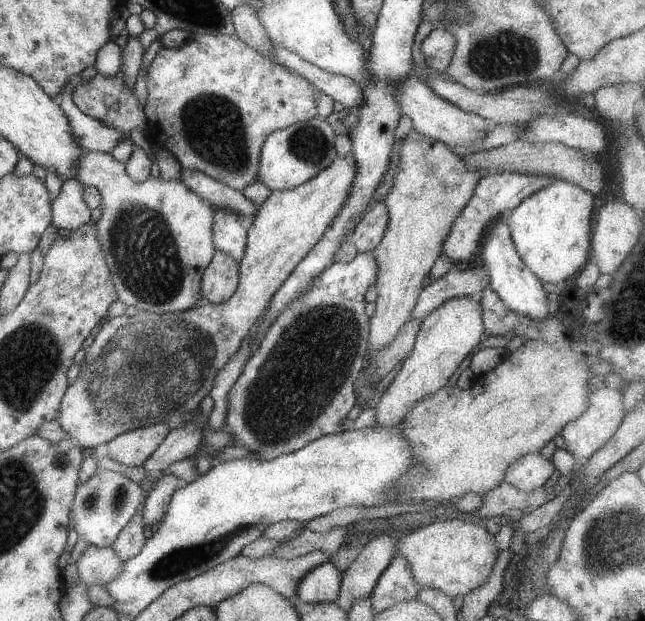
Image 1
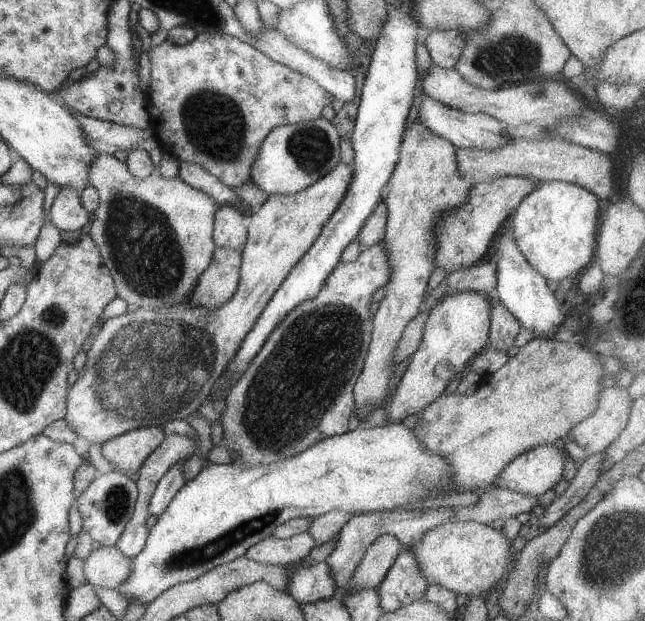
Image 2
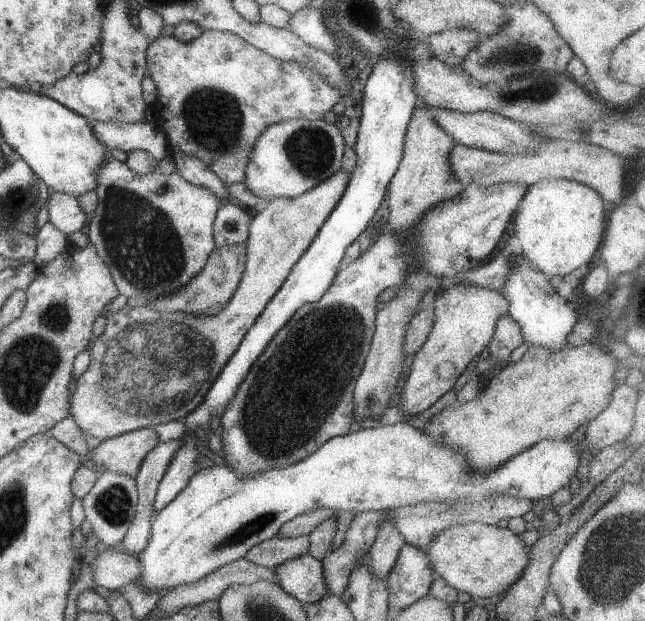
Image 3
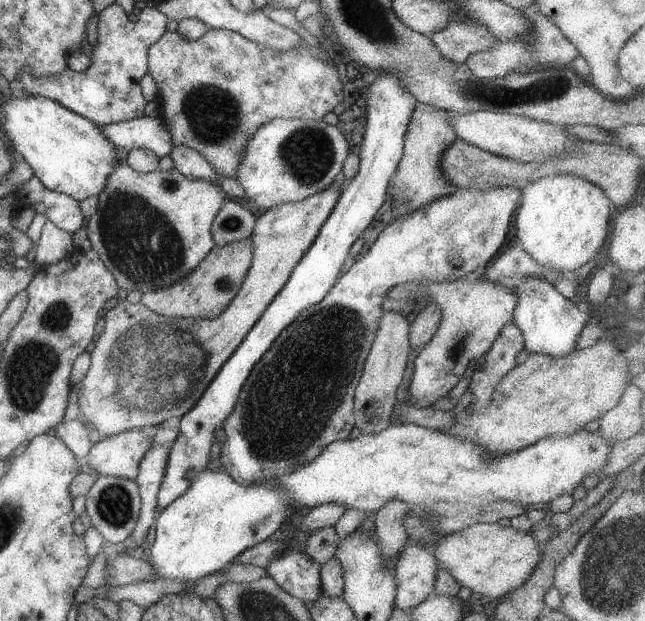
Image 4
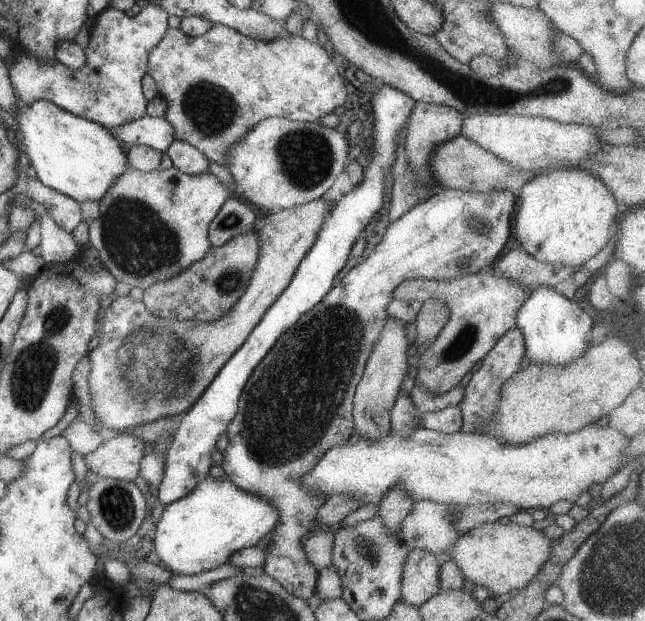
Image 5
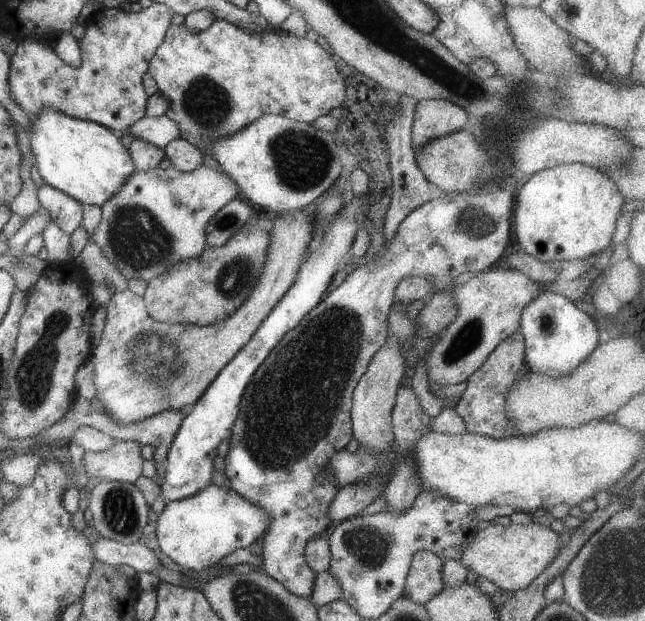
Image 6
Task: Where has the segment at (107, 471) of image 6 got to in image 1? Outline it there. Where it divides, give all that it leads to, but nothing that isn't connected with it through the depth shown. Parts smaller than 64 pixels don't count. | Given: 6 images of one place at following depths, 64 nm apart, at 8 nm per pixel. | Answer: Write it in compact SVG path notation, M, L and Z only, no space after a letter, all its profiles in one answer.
M167 423L141 426L128 430L106 442L107 458L124 466L141 466L144 460L163 442L169 432Z

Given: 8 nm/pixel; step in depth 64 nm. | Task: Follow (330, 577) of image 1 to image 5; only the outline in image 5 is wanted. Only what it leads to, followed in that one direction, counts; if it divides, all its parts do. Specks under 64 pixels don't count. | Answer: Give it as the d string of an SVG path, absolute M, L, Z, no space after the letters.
M440 189L438 193L417 203L401 218L386 226L381 240L377 242L371 254L356 266L352 266L347 274L339 277L339 282L335 283L313 308L301 314L299 320L277 338L271 350L259 360L259 364L249 374L237 401L237 412L227 424L227 448L222 452L220 466L239 490L265 498L277 510L279 518L271 530L271 543L267 546L262 569L291 596L313 601L318 570L307 560L300 539L317 525L315 512L325 502L323 496L309 494L299 484L299 478L319 462L326 450L347 444L347 439L354 432L354 388L383 330L383 324L388 317L385 308L392 299L393 289L403 280L458 279L491 267L507 242L516 198L516 193L508 189L488 192Z

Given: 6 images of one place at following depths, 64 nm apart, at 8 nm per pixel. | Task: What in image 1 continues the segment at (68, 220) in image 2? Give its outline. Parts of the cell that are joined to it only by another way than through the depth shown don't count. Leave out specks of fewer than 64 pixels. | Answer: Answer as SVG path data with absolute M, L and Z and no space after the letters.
M65 180L61 183L59 194L52 200L51 222L56 229L77 230L79 226L91 221L89 208L81 193L81 184L78 180Z

